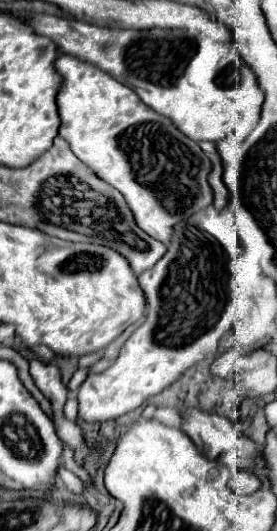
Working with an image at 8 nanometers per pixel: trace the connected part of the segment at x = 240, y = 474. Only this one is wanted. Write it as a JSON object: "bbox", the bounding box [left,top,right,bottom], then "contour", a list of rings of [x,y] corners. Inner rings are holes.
{"bbox":[229,470,261,496],"contour":[[[235,470],[233,476],[231,476],[229,486],[231,486],[231,490],[233,490],[235,494],[243,494],[243,496],[247,496],[247,494],[257,492],[259,486],[261,486],[261,482],[259,482],[259,478],[257,478],[255,474],[251,474],[251,472]]]}

